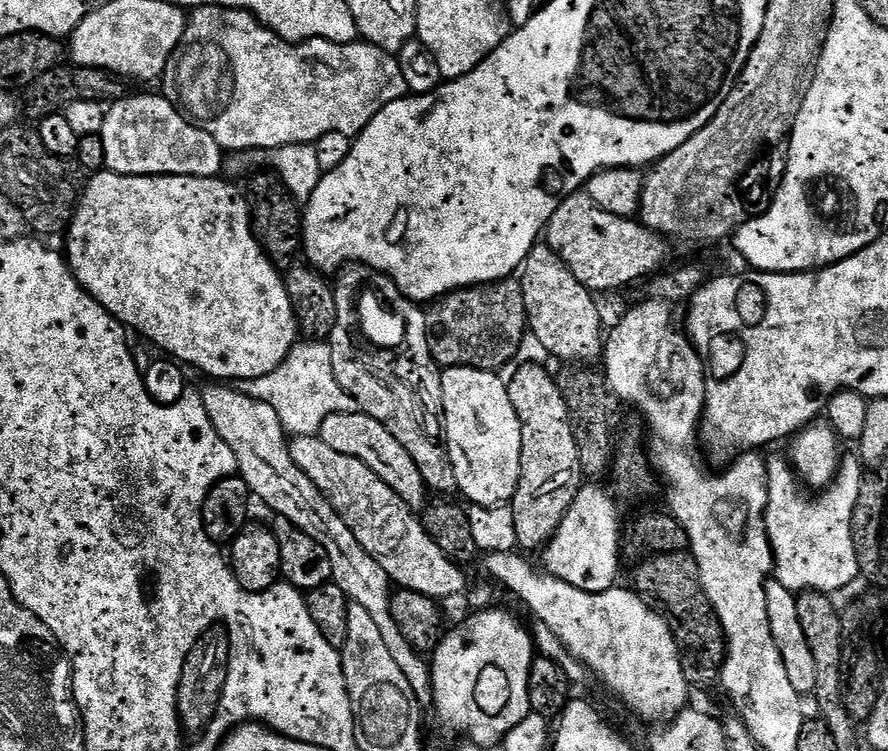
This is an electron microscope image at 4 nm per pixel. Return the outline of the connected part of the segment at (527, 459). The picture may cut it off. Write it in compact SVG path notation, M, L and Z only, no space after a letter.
M520 364L517 367L517 372L513 374L512 380L507 381L508 393L510 394L510 402L514 402L514 410L518 414L518 418L522 422L522 474L518 482L518 490L512 495L510 507L514 514L514 530L516 531L516 542L521 549L536 548L536 550L543 549L544 545L552 539L553 534L558 530L558 526L562 522L562 518L570 510L570 506L574 502L576 493L582 487L582 473L580 471L580 463L578 462L578 446L574 446L575 432L572 431L572 422L568 418L568 407L560 393L560 385L555 375L551 376L547 371L547 367L539 364Z

